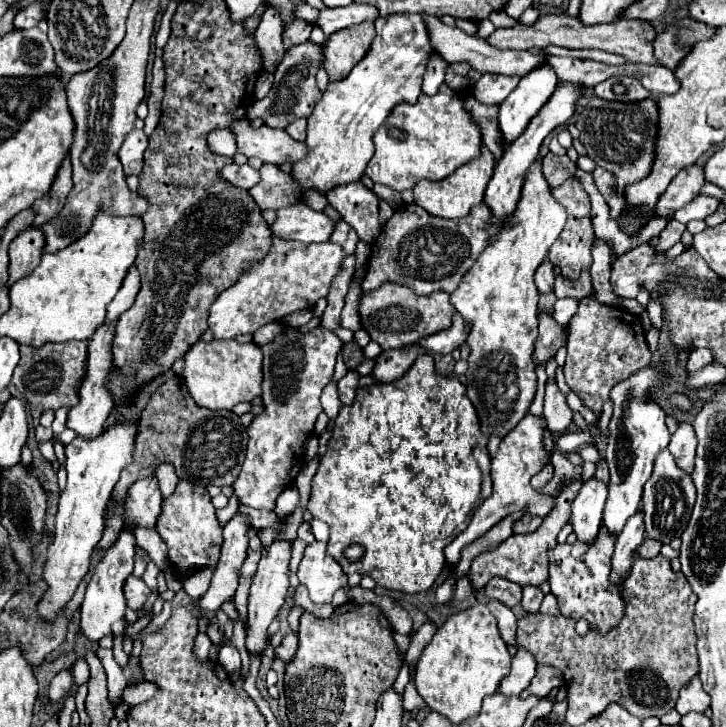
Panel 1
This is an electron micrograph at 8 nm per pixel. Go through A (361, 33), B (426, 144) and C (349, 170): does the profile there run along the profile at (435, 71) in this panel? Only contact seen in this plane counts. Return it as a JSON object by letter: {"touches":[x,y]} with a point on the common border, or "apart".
{"A":"apart","B":{"touches":[434,93]},"C":{"touches":[425,71]}}

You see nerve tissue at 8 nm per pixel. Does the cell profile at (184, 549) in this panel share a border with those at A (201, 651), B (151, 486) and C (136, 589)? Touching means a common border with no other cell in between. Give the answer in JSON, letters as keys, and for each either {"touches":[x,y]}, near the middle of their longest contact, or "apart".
{"A":"apart","B":{"touches":[159,514]},"C":"apart"}

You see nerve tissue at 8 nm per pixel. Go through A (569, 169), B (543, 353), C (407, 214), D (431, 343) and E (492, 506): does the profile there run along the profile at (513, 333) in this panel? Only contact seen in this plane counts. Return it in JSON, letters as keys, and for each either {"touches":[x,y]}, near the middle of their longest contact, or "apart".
{"A":{"touches":[545,177]},"B":{"touches":[534,340]},"C":{"touches":[477,258]},"D":{"touches":[465,321]},"E":{"touches":[515,426]}}

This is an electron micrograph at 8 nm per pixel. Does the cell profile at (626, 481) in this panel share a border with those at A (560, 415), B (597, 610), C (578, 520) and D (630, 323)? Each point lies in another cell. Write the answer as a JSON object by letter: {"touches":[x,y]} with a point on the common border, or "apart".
{"A":"apart","B":{"touches":[608,532]},"C":{"touches":[604,505]},"D":{"touches":[627,378]}}

